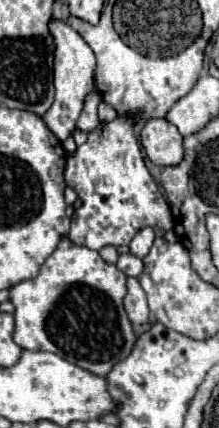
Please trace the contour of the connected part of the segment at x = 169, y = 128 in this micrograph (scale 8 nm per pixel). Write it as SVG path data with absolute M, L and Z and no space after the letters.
M166 118L148 120L140 132L140 142L146 156L158 166L174 166L184 156L182 136Z

